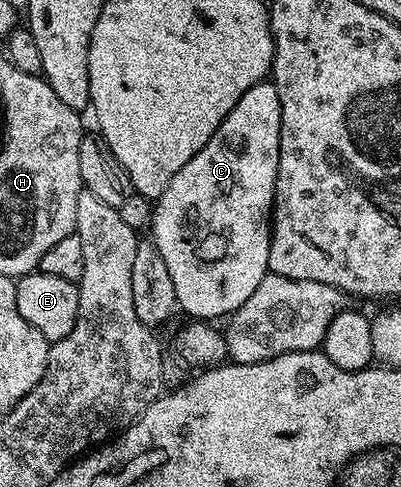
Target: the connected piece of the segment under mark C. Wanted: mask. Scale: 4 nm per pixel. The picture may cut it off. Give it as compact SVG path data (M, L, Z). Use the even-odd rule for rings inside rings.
M263 81L252 85L252 89L248 89L248 93L244 93L244 97L240 97L240 101L236 101L232 113L228 113L228 117L224 117L220 129L216 129L216 133L212 133L208 145L204 145L204 149L200 149L200 153L196 153L196 157L192 157L192 161L188 161L188 165L184 165L184 169L180 169L180 173L176 173L176 177L172 177L172 181L168 181L168 189L164 189L162 196L153 204L148 228L149 238L156 245L160 257L164 257L164 265L168 265L168 274L172 276L172 285L176 289L176 301L179 308L183 312L186 310L190 317L195 320L218 321L218 318L221 320L223 317L233 315L236 309L240 309L240 305L244 305L244 301L248 301L248 297L252 297L256 285L260 285L260 281L264 281L264 277L270 271L268 265L270 228L274 210L276 173L279 165L280 93L278 92L278 86L273 81Z

